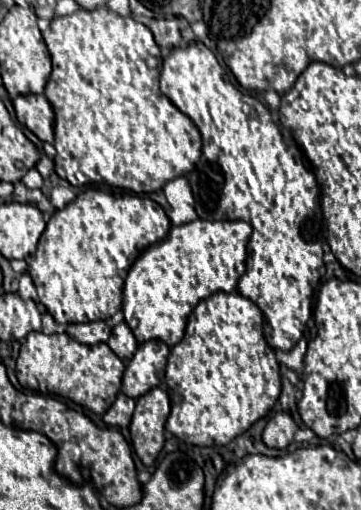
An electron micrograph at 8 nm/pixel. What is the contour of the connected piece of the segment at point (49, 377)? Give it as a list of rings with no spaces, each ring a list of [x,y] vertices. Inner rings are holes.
[[[32,331],[22,343],[16,367],[22,387],[42,395],[58,395],[62,399],[70,399],[98,415],[102,415],[114,403],[124,373],[124,363],[110,351],[106,343],[88,347],[66,333],[44,335],[38,331]]]

